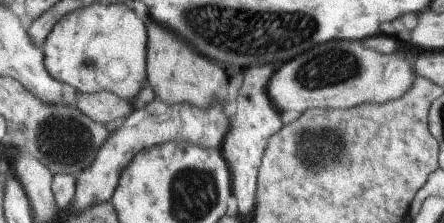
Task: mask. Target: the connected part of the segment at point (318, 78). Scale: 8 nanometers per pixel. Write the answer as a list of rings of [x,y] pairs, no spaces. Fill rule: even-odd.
[[[337,40],[315,46],[313,50],[287,62],[269,80],[269,98],[281,112],[303,114],[311,108],[355,108],[365,102],[387,102],[401,98],[415,77],[407,58],[400,52],[378,54],[359,40]]]

